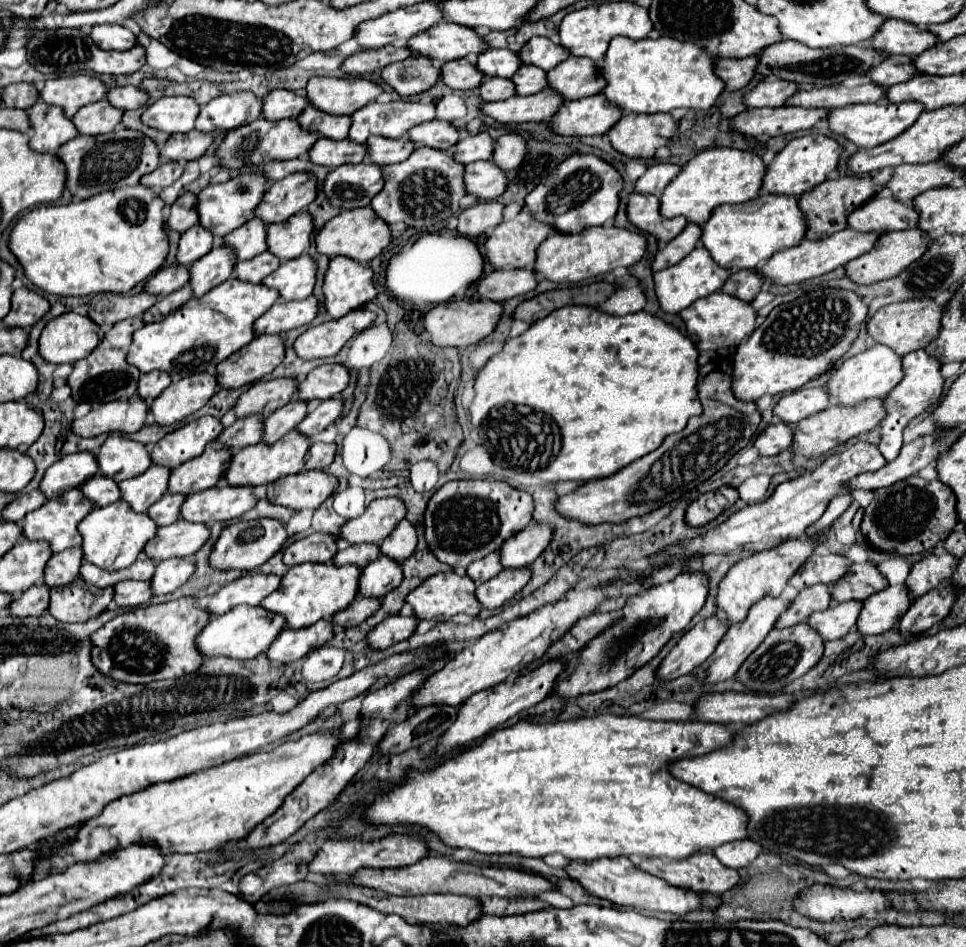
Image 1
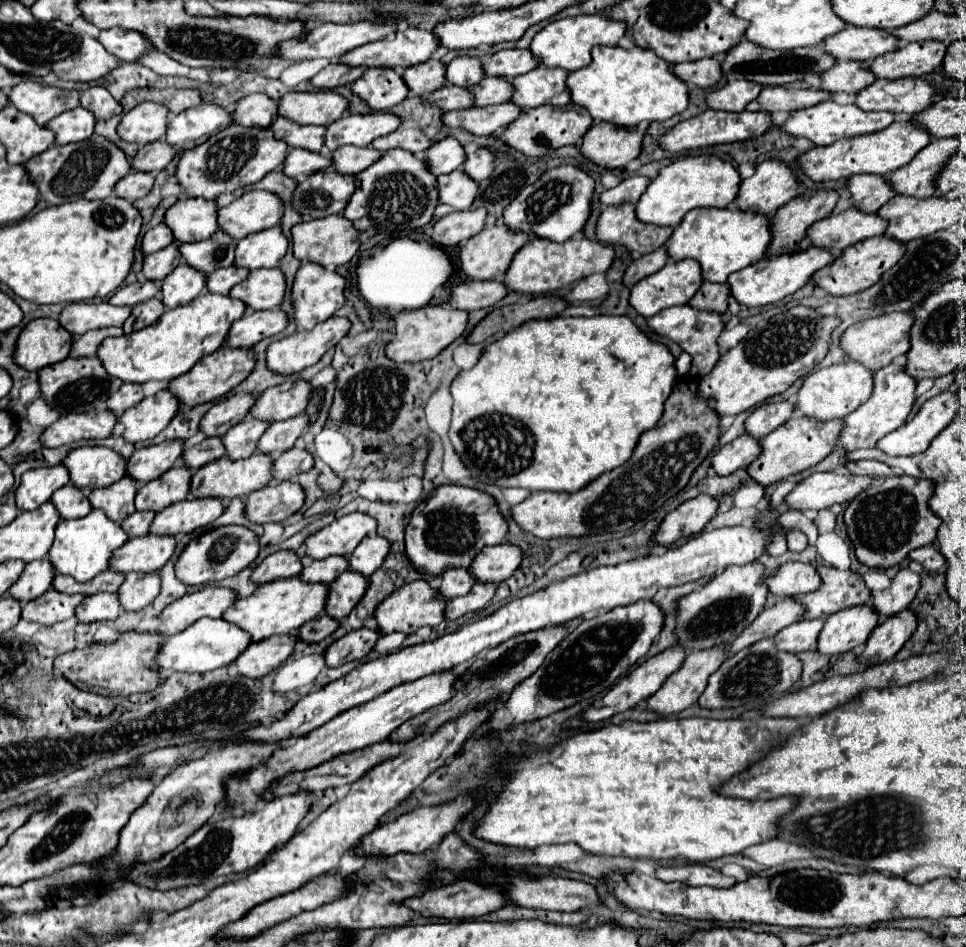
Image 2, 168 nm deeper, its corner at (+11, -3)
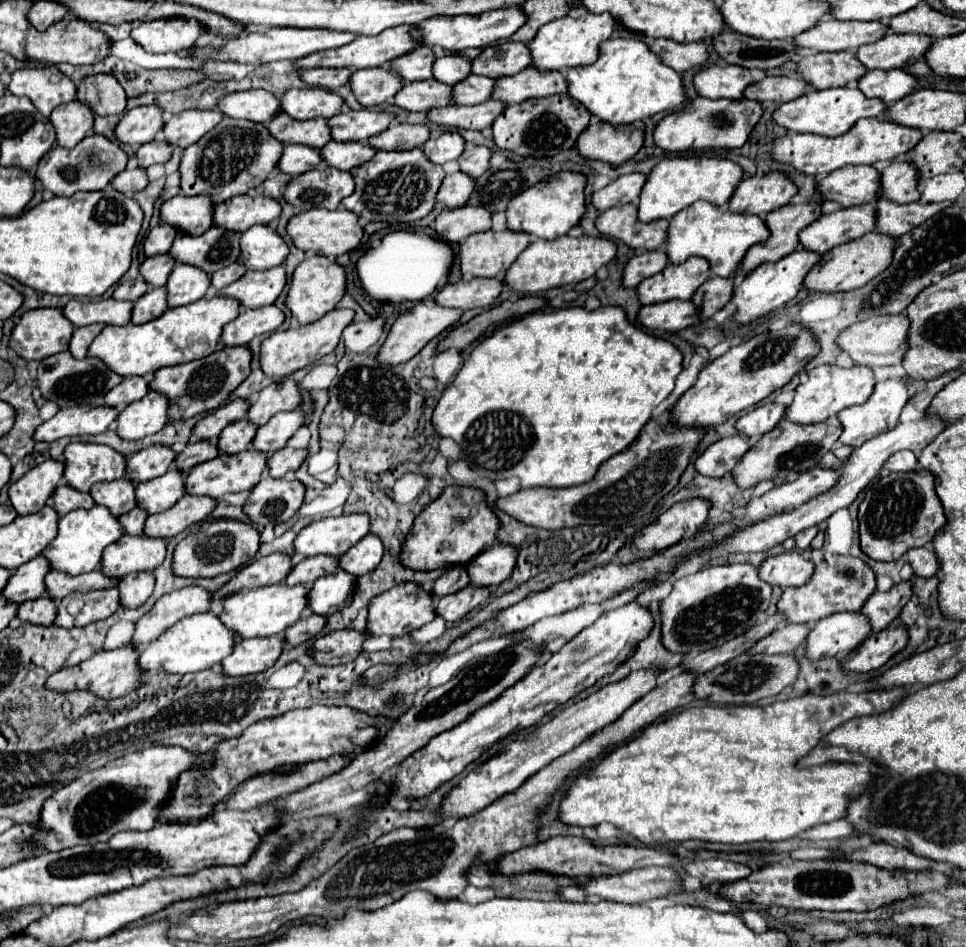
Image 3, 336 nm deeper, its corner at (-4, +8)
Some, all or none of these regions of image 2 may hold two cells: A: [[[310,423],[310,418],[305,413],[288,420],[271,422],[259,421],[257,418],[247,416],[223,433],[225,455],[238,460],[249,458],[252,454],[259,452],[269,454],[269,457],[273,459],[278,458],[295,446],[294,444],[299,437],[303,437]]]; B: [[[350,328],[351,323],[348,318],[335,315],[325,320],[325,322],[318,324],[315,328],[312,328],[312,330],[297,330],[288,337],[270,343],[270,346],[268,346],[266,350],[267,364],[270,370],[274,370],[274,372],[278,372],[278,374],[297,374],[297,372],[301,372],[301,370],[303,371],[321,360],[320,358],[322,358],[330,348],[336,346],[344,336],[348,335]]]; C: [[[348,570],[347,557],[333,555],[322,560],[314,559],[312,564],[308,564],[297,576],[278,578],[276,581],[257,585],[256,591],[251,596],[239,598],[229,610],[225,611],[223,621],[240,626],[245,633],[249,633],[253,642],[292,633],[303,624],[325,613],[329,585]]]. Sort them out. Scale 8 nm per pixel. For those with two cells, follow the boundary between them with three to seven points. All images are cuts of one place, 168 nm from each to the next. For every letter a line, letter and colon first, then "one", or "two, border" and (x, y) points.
A: two, border (270, 422), (256, 442), (256, 449), (258, 451)
B: one
C: two, border (298, 575), (306, 581), (326, 581), (329, 584)

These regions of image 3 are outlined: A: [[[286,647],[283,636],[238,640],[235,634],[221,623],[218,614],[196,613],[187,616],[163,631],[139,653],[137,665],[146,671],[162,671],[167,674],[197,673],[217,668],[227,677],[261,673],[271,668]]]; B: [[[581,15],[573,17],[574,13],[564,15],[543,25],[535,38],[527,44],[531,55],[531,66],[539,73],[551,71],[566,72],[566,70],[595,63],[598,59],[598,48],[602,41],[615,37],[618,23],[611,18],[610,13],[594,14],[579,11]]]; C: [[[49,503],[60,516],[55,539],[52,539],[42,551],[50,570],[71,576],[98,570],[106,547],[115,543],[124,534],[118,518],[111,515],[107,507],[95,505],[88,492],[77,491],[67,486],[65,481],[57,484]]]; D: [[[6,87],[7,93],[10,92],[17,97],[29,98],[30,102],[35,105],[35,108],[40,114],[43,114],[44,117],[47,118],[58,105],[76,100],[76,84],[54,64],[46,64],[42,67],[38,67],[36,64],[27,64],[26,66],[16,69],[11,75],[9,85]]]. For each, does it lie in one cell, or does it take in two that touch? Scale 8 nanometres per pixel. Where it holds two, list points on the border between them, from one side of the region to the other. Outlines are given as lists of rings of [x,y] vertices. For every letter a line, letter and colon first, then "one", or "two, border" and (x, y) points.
A: two, border (238, 640), (229, 654), (218, 667)
B: one
C: two, border (94, 506), (75, 508), (60, 516)
D: one

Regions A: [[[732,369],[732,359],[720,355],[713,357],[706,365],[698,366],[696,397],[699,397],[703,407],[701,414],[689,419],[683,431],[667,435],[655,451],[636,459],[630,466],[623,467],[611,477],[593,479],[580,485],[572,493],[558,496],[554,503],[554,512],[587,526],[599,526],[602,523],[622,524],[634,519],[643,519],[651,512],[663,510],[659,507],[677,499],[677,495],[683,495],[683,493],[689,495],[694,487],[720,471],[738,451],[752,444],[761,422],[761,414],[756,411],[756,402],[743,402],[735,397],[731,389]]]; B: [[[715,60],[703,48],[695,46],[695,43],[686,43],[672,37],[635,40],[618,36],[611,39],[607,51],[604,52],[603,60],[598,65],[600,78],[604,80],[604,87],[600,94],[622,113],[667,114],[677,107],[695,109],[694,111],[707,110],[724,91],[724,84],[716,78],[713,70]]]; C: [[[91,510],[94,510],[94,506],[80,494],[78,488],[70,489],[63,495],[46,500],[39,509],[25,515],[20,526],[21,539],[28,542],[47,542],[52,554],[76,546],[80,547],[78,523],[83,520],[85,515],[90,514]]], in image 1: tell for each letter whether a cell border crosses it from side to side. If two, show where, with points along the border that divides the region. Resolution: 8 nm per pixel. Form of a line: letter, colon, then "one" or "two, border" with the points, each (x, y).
A: one
B: one
C: one

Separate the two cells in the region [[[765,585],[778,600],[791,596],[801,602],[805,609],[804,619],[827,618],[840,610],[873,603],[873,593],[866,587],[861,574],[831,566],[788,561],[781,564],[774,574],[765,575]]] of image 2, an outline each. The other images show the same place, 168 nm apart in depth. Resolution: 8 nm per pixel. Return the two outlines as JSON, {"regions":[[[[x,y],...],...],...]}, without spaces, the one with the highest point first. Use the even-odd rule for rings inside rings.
{"regions":[[[[785,562],[777,568],[774,574],[765,575],[765,585],[778,600],[812,592],[821,585],[820,574],[815,568],[816,565],[811,563]]],[[[815,565],[821,577],[820,587],[795,597],[804,605],[804,619],[827,618],[840,610],[873,603],[873,593],[858,572]]]]}

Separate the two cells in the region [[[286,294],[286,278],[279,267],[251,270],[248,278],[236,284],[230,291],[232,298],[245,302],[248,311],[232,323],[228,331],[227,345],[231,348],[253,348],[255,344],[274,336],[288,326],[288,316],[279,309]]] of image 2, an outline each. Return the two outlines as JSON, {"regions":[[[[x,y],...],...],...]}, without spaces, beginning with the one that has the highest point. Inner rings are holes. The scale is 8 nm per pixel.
{"regions":[[[[279,267],[251,270],[248,278],[230,291],[232,298],[245,302],[247,309],[279,309],[286,294],[286,278]]],[[[281,309],[248,310],[232,323],[226,344],[231,348],[253,348],[264,338],[282,333],[288,325],[288,316]]]]}

